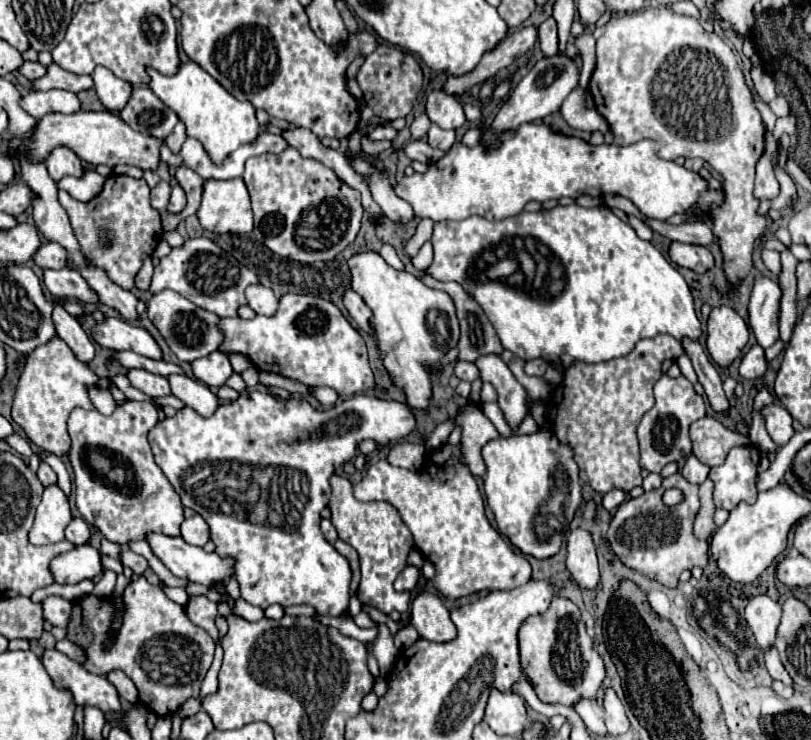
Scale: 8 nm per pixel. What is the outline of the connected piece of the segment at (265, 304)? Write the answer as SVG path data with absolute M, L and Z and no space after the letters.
M261 284L249 286L249 288L245 290L245 296L247 296L249 306L251 306L257 314L273 316L273 312L277 312L279 300L275 298L275 294L273 294L271 288L265 288L265 286L261 286Z

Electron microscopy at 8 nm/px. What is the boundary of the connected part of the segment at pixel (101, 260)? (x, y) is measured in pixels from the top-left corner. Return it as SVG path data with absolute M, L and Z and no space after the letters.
M111 174L101 190L99 196L95 196L93 200L89 202L79 202L79 200L73 200L65 190L59 190L59 202L61 206L65 208L69 220L71 220L71 226L73 226L73 232L75 232L75 238L83 250L83 254L87 256L89 262L93 262L95 266L103 268L107 272L107 276L119 284L121 288L125 290L133 290L135 288L135 274L139 272L139 268L143 266L143 260L147 256L153 254L155 246L159 244L161 236L163 236L163 228L161 228L161 216L155 208L151 208L149 204L149 186L145 182L145 178L129 178L129 176L115 176Z

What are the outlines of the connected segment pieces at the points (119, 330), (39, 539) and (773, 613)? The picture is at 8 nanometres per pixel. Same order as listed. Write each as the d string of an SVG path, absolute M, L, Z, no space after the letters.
M107 318L103 324L97 324L93 328L93 338L97 344L109 350L133 350L153 360L161 360L163 356L153 336L143 326L137 326L127 320Z
M57 484L45 488L41 502L37 506L37 516L29 532L31 544L53 544L65 540L63 532L71 522L69 500Z
M765 594L753 596L749 600L749 604L745 606L745 620L747 620L757 644L763 650L767 650L775 642L775 630L781 620L781 606Z

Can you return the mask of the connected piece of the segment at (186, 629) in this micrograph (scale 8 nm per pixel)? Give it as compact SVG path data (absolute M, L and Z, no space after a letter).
M143 576L125 588L123 600L127 610L117 630L117 642L109 650L105 648L105 638L115 614L111 596L99 600L89 594L77 600L67 626L67 638L85 648L87 662L83 666L89 672L105 676L111 670L123 670L135 682L141 704L159 716L175 714L185 700L199 696L199 686L213 662L215 642L205 630L191 624L183 606L169 600L159 586L149 584Z

